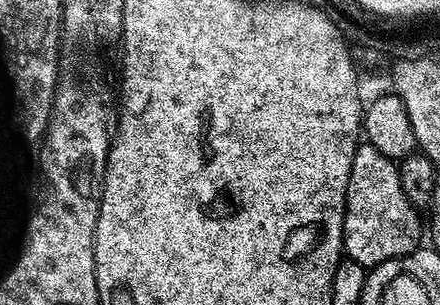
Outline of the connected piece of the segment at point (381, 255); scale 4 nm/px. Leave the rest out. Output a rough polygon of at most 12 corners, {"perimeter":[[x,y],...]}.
{"perimeter":[[358,145],[343,250],[366,268],[422,245],[397,162]]}

